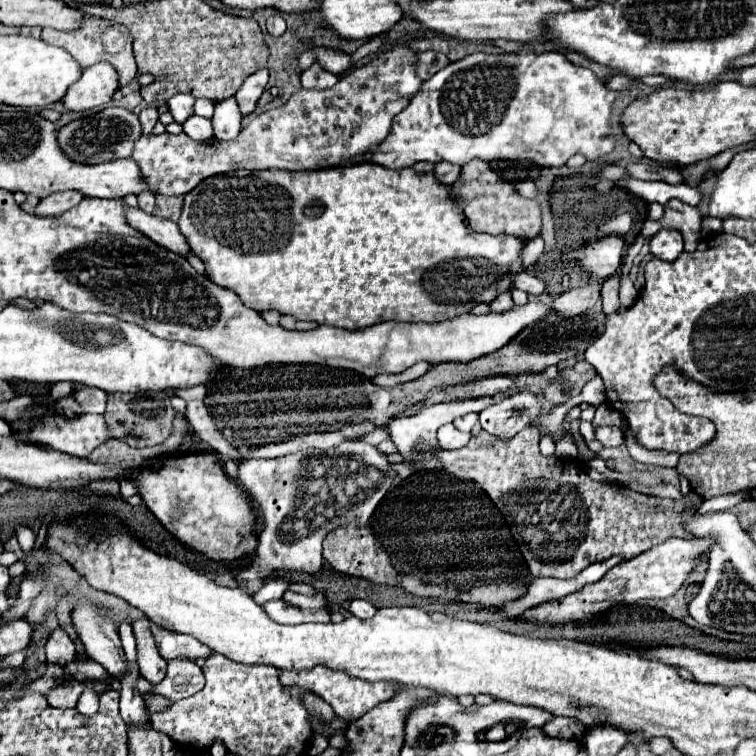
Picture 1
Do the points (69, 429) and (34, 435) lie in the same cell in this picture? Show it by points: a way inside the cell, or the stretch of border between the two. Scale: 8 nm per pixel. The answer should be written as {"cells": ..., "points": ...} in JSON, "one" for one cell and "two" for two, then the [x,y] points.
{"cells":"one","points":[[53,438]]}

